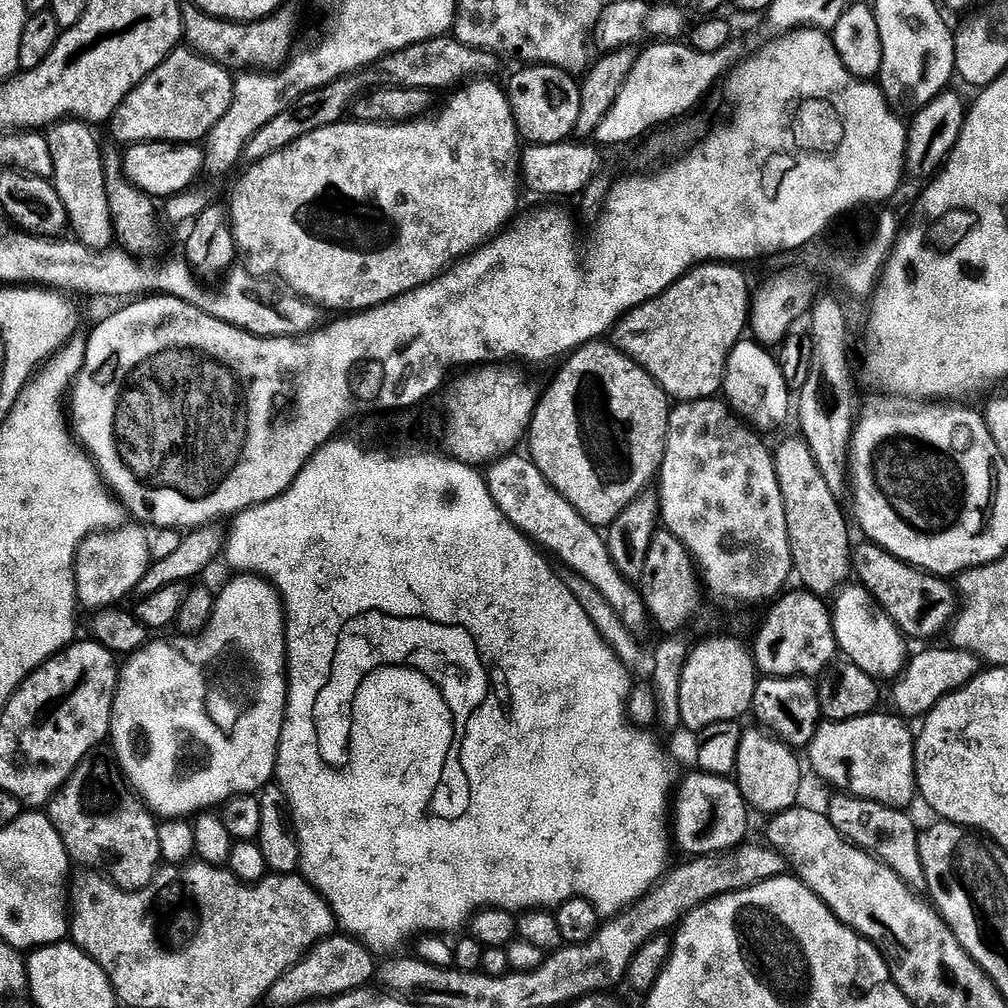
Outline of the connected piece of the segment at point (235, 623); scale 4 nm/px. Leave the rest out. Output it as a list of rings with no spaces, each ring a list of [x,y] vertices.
[[[240,574],[225,586],[215,597],[212,616],[199,634],[188,634],[184,640],[176,640],[172,648],[159,648],[149,643],[139,652],[127,657],[128,665],[119,669],[120,683],[112,707],[112,730],[110,748],[116,762],[133,792],[143,801],[149,812],[160,818],[192,818],[205,810],[223,805],[234,796],[247,796],[261,791],[273,779],[276,770],[276,755],[284,725],[284,710],[288,707],[288,637],[286,635],[286,609],[275,587],[257,574]]]

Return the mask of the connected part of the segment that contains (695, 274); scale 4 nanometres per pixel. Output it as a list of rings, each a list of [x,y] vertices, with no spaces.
[[[732,262],[699,265],[660,296],[625,312],[610,329],[612,347],[646,369],[673,401],[710,400],[724,387],[728,355],[750,324],[750,288],[736,268]]]

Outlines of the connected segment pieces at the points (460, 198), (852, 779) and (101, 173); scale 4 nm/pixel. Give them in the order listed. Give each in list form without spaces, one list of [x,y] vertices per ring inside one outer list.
[[[492,78],[473,79],[467,87],[460,90],[465,92],[455,93],[457,96],[441,110],[437,120],[420,118],[415,122],[325,124],[306,133],[277,153],[272,153],[256,163],[249,163],[246,167],[248,169],[241,174],[240,181],[232,188],[232,208],[230,207],[232,233],[243,267],[254,276],[275,278],[281,285],[293,288],[297,296],[304,297],[321,309],[337,308],[340,311],[337,313],[355,314],[396,300],[402,294],[413,292],[415,288],[430,283],[453,263],[452,255],[456,255],[456,258],[463,257],[477,246],[483,245],[489,238],[495,237],[513,219],[512,214],[516,210],[516,180],[512,177],[512,159],[516,156],[516,142],[518,143],[511,102],[505,89],[499,88],[496,82]]]
[[[883,711],[871,712],[868,716],[859,716],[853,720],[830,720],[821,723],[816,736],[806,749],[806,755],[812,759],[812,768],[824,780],[829,780],[836,790],[847,789],[851,795],[861,800],[877,800],[887,808],[907,809],[908,803],[918,796],[916,786],[916,742],[914,732],[907,728],[899,715],[883,716]]]
[[[64,120],[49,129],[48,145],[55,170],[52,181],[67,208],[75,239],[92,251],[107,251],[116,237],[105,186],[104,152],[89,128],[83,121]]]

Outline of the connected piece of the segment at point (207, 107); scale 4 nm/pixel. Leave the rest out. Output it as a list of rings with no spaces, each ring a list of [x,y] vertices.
[[[187,46],[174,49],[148,76],[148,104],[156,102],[156,108],[174,108],[174,114],[158,114],[160,118],[164,118],[164,124],[166,116],[170,116],[170,124],[174,124],[173,144],[203,141],[210,129],[222,118],[222,114],[230,110],[233,73],[224,65],[207,60]]]

